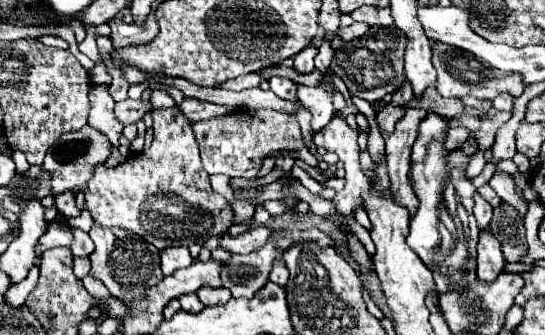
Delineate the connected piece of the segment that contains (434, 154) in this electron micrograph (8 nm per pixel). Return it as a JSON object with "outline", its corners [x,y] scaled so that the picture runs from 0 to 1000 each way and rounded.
{"outline":[[[785,331],[785,349],[771,367],[771,397],[756,439],[756,510],[752,510],[760,534],[756,564],[771,594],[771,618],[767,618],[767,636],[752,654],[749,725],[782,785],[782,797],[793,809],[804,875],[818,863],[859,857],[873,833],[873,725],[877,725],[877,696],[881,696],[877,666],[866,642],[866,618],[870,618],[866,582],[873,576],[873,564],[851,528],[851,510],[818,510],[818,475],[826,463],[815,451],[815,433],[811,433],[818,415],[818,391],[822,391],[822,361],[815,361],[815,349],[807,349],[804,337]]]}

